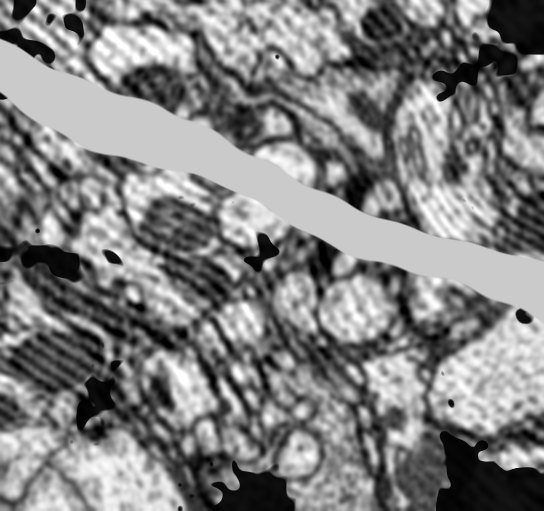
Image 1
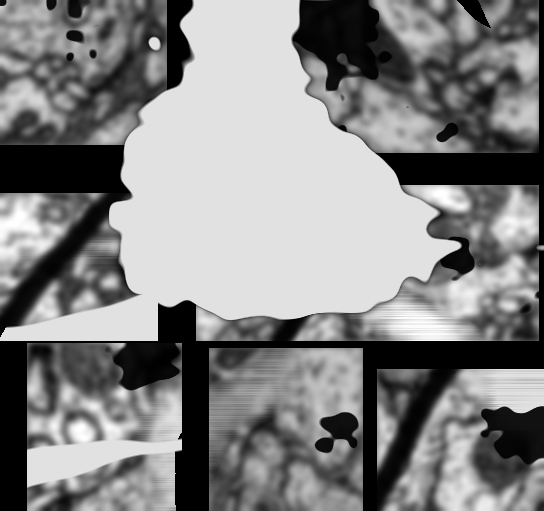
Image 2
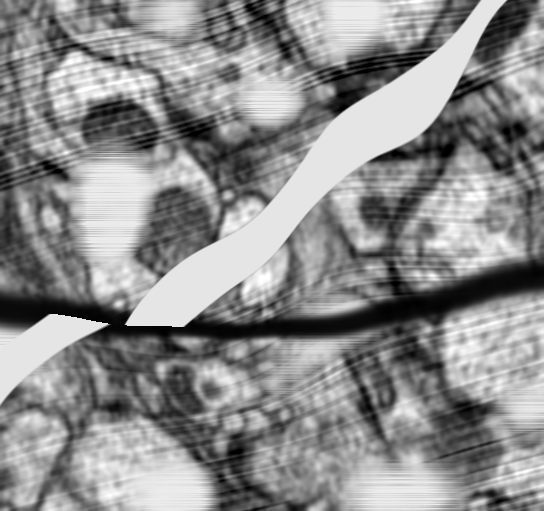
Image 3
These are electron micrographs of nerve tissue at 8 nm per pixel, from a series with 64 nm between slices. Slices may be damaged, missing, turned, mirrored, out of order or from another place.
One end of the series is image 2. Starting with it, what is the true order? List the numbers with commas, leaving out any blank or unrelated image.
2, 3, 1

